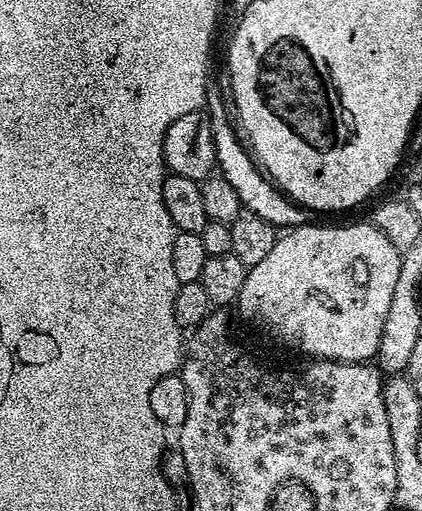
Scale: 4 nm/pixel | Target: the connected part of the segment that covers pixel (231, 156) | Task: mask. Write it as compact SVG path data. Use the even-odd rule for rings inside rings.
M215 96L209 97L206 102L206 113L214 136L216 170L234 187L234 192L238 192L240 205L247 213L262 216L262 220L266 220L271 226L277 228L295 228L305 225L305 207L293 202L287 194L281 192L269 181L265 171L258 165L257 159L246 149L233 119L230 117L230 110L226 102L225 106L223 100L215 98ZM231 121L234 127L232 127Z

